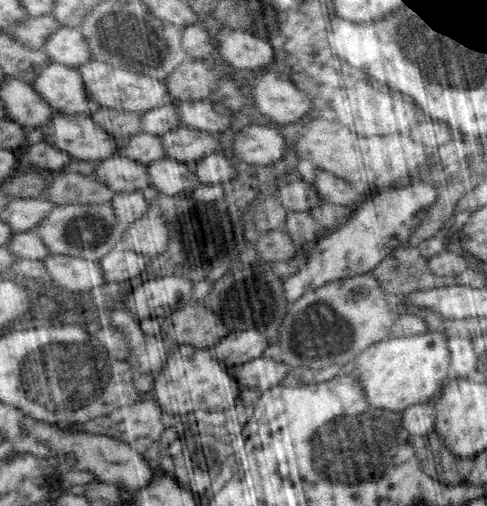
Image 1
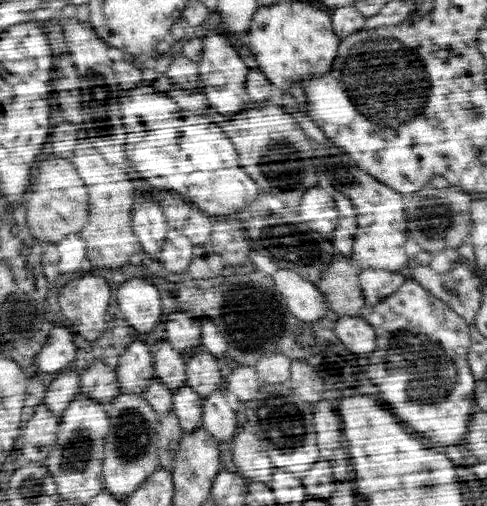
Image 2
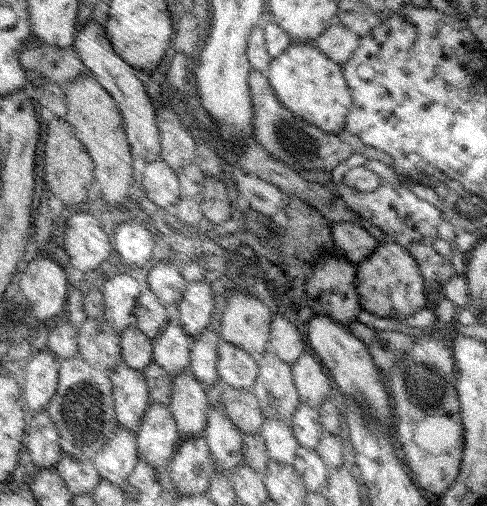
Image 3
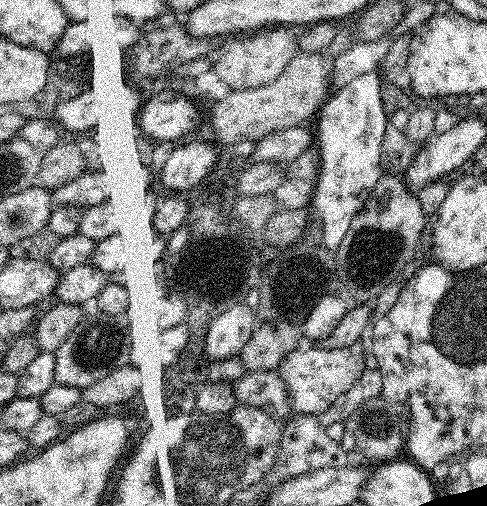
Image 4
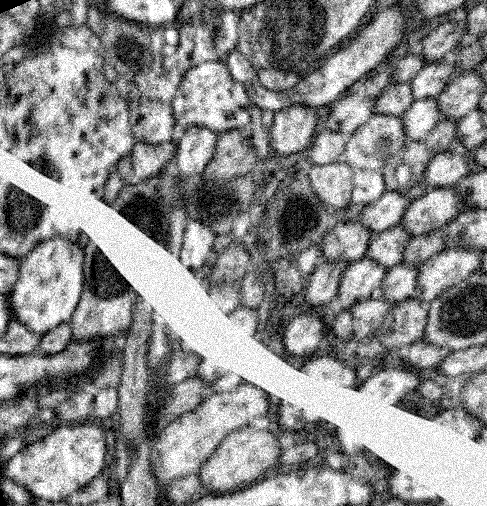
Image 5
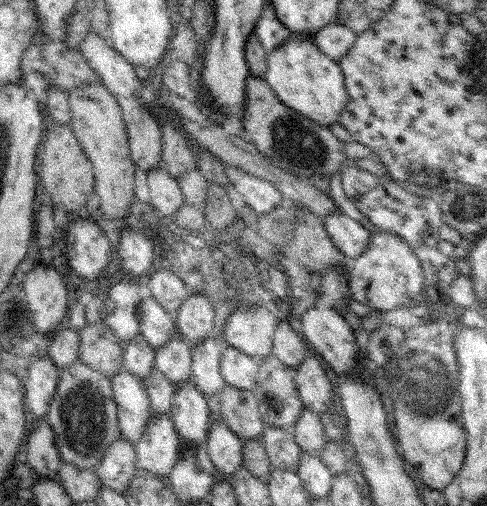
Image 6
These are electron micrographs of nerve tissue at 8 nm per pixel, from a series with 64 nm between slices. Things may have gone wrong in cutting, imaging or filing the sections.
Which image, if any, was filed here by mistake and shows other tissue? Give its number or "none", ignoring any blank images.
none

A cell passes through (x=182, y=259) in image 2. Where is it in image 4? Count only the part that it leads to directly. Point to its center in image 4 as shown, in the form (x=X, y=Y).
(x=260, y=179)

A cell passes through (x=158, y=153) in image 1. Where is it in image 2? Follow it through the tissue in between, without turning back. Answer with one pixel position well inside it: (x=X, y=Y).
(x=188, y=406)

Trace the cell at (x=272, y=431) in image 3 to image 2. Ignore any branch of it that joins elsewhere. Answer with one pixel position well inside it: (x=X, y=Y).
(x=290, y=493)

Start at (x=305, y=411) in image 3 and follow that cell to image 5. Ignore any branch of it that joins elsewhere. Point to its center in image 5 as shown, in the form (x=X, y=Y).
(x=394, y=100)

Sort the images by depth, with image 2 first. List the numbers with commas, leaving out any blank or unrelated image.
2, 4, 1, 5, 6, 3

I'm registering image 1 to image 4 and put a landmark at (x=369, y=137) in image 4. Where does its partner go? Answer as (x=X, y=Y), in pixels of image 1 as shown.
(x=392, y=236)

